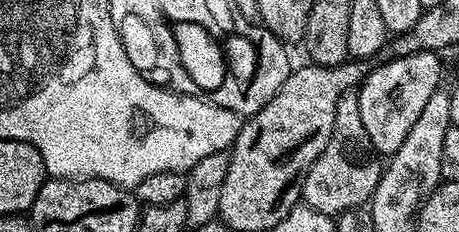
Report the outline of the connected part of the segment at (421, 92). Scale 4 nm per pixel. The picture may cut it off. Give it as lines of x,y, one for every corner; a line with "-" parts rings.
419,51
394,57
363,78
357,90
358,108
362,126
371,142
371,148
390,156
405,142
409,129
429,102
430,95
440,89
443,76
442,57
435,52

